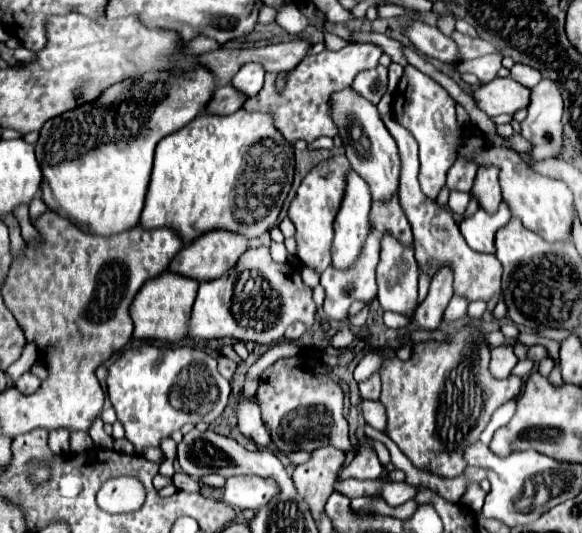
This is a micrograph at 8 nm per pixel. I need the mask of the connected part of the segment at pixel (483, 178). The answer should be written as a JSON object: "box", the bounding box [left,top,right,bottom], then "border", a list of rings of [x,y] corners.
{"box":[474,166,502,212],"border":[[[480,166],[476,180],[474,180],[474,196],[478,198],[480,206],[494,212],[502,200],[500,194],[500,182],[498,182],[498,170],[496,166]]]}

